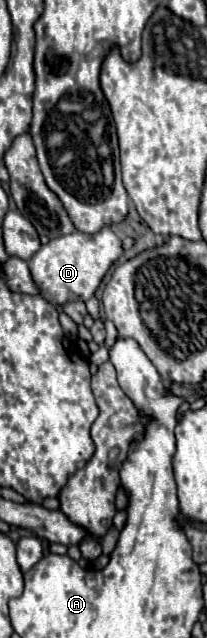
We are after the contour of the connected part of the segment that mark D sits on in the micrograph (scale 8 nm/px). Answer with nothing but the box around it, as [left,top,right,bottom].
[29,226,123,304]

